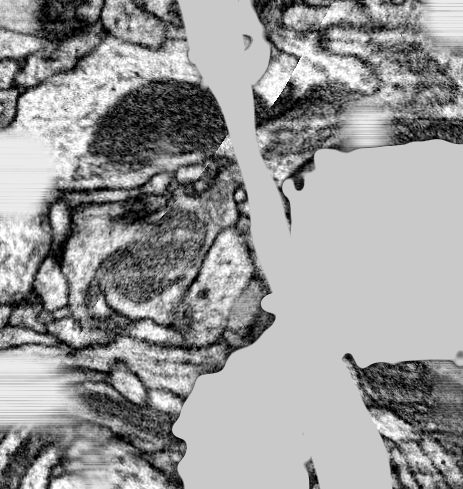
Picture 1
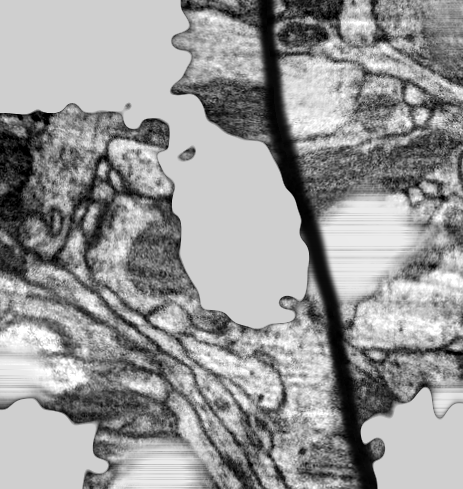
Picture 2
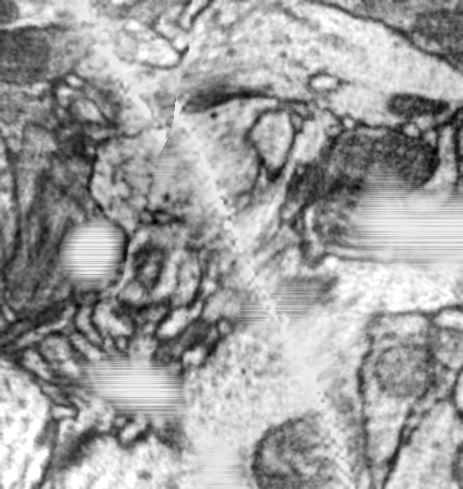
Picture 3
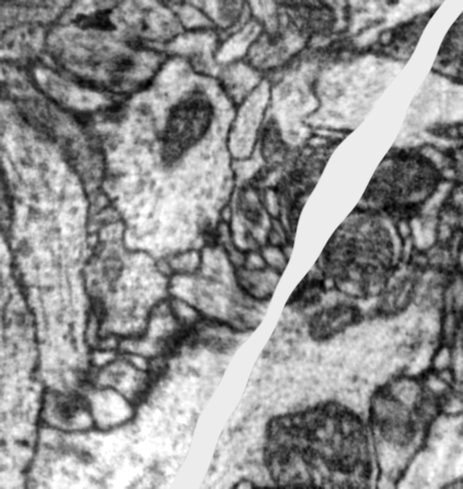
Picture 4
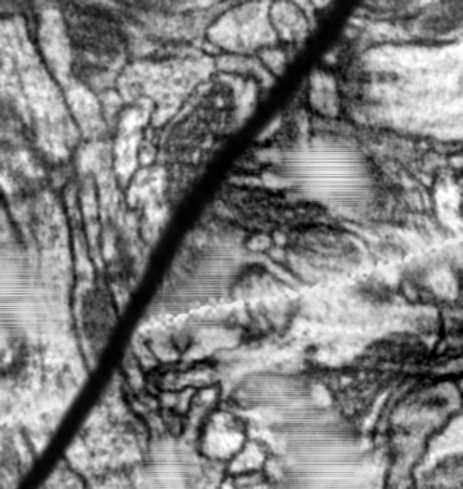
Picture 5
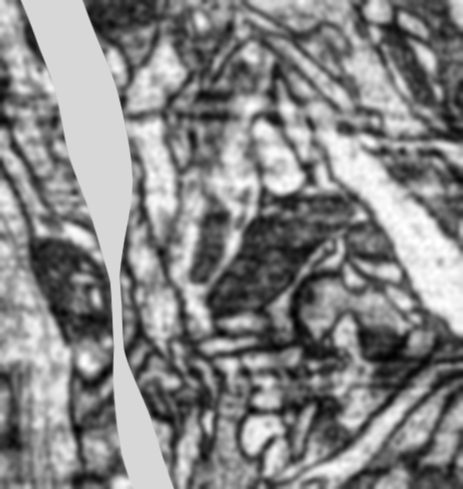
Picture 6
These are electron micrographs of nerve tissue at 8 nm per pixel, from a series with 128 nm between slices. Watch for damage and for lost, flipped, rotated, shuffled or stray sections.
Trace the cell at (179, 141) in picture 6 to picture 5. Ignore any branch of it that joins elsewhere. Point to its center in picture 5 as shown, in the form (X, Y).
(148, 153)

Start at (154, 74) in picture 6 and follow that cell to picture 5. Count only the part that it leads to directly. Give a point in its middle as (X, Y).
(135, 118)

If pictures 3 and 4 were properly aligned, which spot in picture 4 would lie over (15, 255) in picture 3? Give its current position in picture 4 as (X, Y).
(12, 218)

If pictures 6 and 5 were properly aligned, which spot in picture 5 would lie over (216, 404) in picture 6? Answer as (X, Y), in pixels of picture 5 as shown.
(193, 395)

